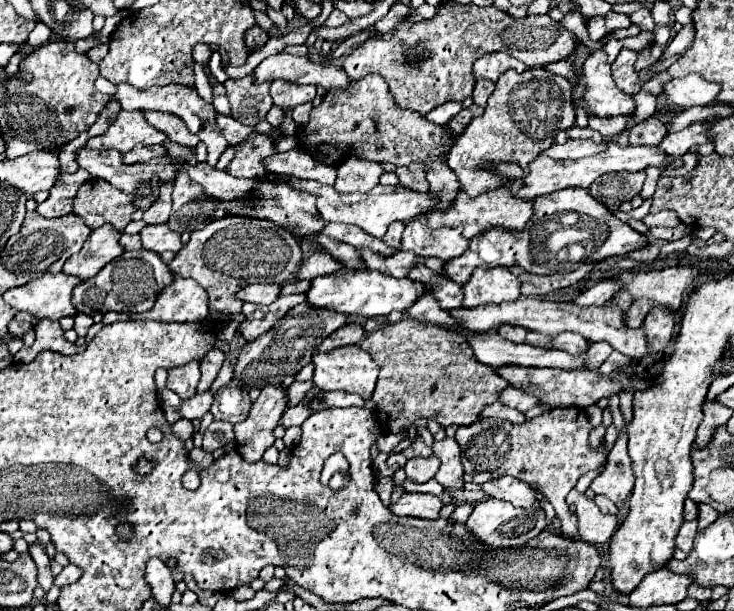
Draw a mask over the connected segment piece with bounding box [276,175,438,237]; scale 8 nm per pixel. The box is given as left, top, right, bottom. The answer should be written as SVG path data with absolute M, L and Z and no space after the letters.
M281 175L276 183L288 183L292 185L294 189L298 191L310 191L312 195L318 197L318 209L320 209L320 215L326 219L326 221L338 221L338 223L354 223L358 227L362 227L368 235L384 235L388 225L394 223L394 221L402 221L402 223L408 223L412 221L414 217L430 211L438 201L436 201L436 195L432 193L416 193L412 189L406 189L402 185L376 185L374 189L368 191L368 193L338 193L334 187L330 185L322 185L318 181L306 181L306 179L297 179L295 177L289 177Z

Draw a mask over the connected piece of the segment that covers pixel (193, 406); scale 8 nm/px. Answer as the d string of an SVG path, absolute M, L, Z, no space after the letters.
M210 391L196 393L190 399L184 399L178 409L176 407L164 407L166 421L172 425L172 423L176 423L180 419L198 419L198 417L204 417L204 413L210 411L212 401L214 401L214 395Z

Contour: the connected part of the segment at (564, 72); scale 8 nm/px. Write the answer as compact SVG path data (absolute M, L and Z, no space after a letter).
M562 60L556 63L548 64L546 65L546 67L543 68L548 71L552 71L552 73L554 74L563 76L572 84L572 86L576 85L577 82L576 72L570 62Z

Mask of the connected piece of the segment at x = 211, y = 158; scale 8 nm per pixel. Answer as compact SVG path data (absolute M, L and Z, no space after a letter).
M172 83L172 85L166 85L166 87L152 87L152 89L146 89L146 91L140 91L140 89L136 89L136 87L132 87L132 85L118 85L116 87L116 95L114 95L118 101L120 101L120 105L122 105L122 109L126 109L126 111L136 111L136 109L140 109L140 111L164 111L164 113L174 113L174 115L178 115L178 117L182 117L184 119L184 123L188 125L188 129L192 131L192 133L196 133L198 137L200 137L200 141L208 147L208 165L216 165L218 163L218 159L220 159L220 155L226 151L226 147L228 147L228 141L224 139L224 135L222 135L222 129L218 127L218 123L216 123L216 111L214 111L214 107L212 107L212 103L206 103L198 93L196 93L196 89L194 87L190 87L190 85L184 85L184 83Z

